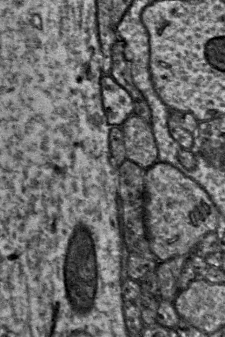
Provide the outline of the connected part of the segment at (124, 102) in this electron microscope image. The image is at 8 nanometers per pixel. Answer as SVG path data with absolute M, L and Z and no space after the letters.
M104 74L100 83L107 121L111 127L121 126L134 113L132 97L110 74Z

